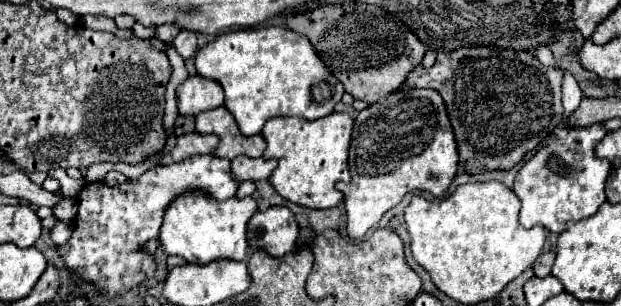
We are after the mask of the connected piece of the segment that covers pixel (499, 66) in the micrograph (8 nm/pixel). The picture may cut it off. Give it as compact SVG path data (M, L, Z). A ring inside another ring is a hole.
M458 48L452 52L440 50L434 66L424 68L418 64L400 86L402 92L412 88L432 88L438 90L452 128L456 136L456 146L460 154L460 166L468 174L480 174L488 170L510 170L514 168L528 152L538 148L546 136L562 122L562 70L544 66L532 52L514 52L502 48Z

